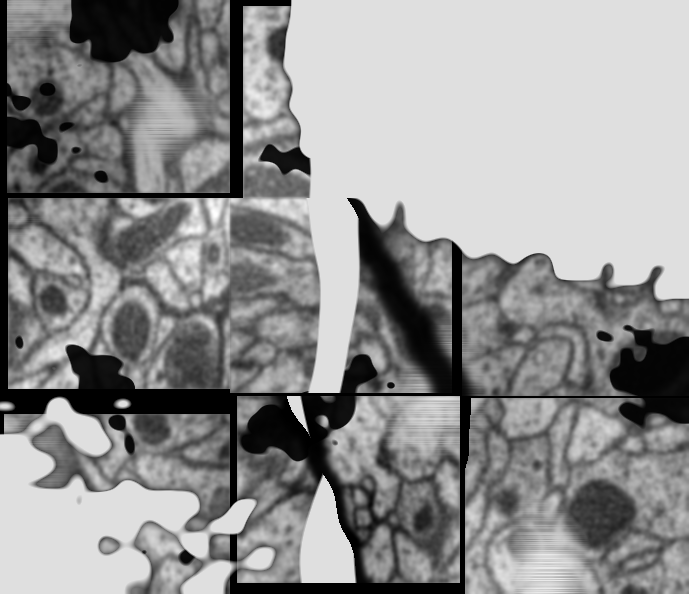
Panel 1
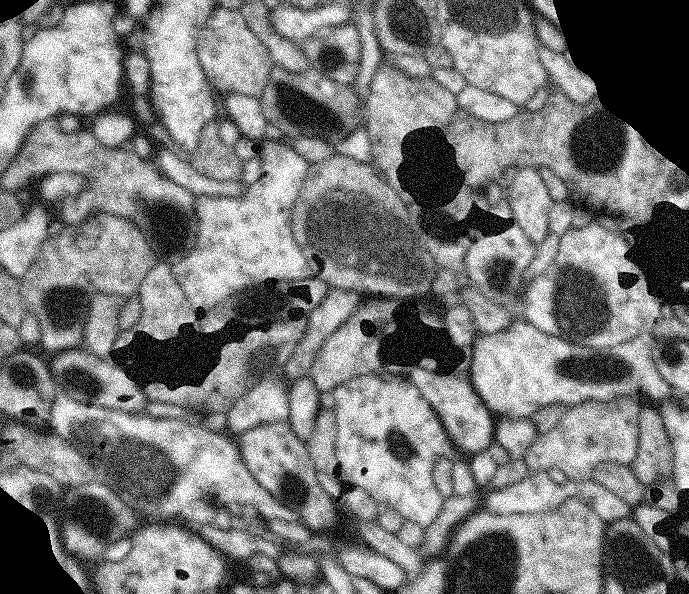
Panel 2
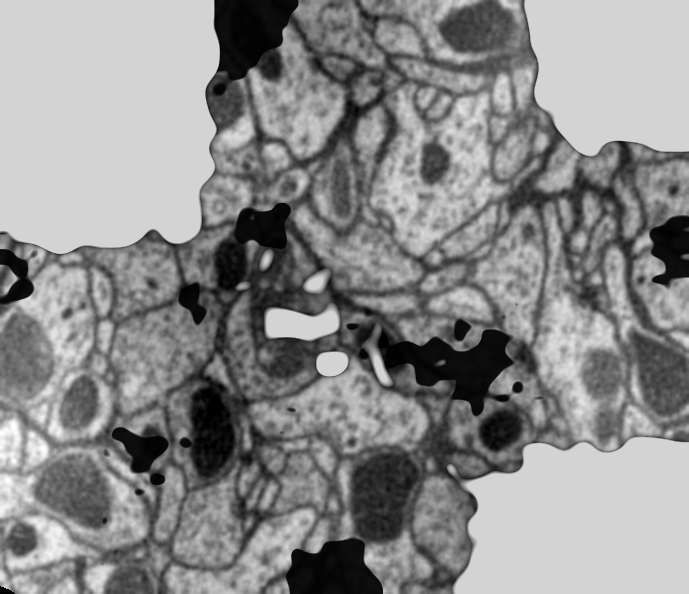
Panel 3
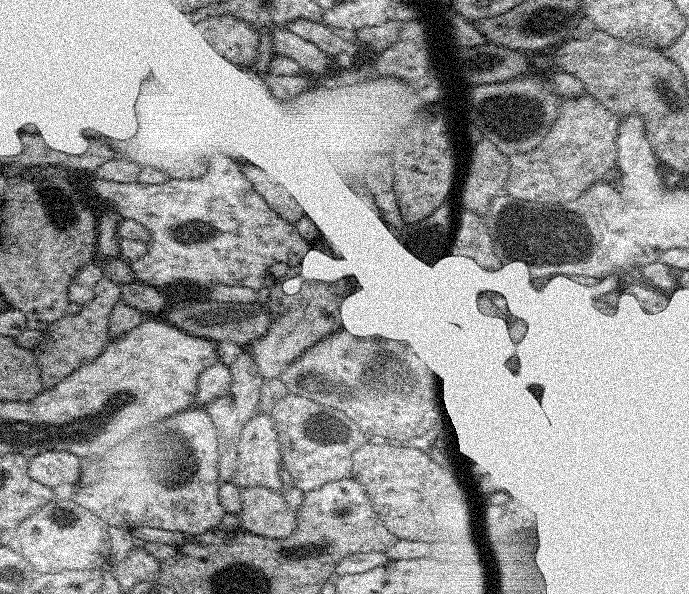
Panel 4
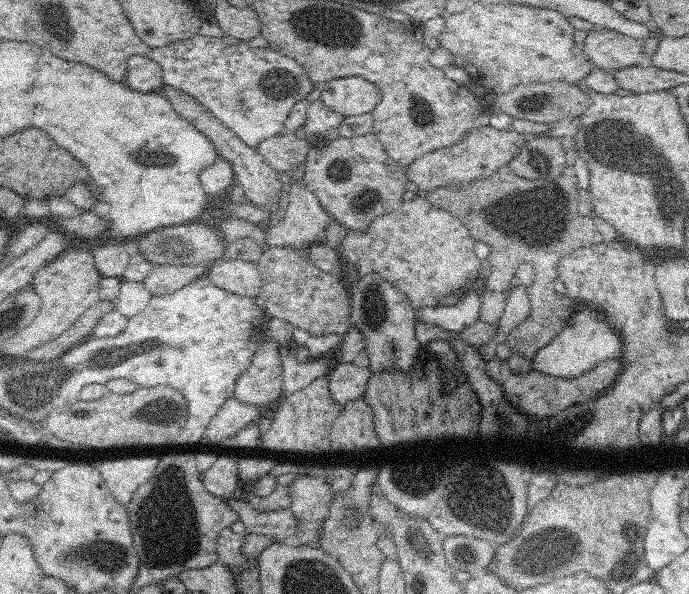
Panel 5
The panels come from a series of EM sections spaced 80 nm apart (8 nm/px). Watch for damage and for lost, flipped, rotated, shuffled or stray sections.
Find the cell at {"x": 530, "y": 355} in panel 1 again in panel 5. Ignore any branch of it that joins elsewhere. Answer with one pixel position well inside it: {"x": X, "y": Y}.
{"x": 349, "y": 97}

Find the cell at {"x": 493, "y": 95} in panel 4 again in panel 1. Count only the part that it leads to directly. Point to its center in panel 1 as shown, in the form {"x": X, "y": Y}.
{"x": 636, "y": 543}

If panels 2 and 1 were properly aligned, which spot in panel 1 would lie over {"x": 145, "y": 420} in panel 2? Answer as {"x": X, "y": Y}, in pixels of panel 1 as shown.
{"x": 103, "y": 469}

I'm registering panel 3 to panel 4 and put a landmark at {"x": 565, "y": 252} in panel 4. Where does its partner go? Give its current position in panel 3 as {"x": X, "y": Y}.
{"x": 360, "y": 520}

